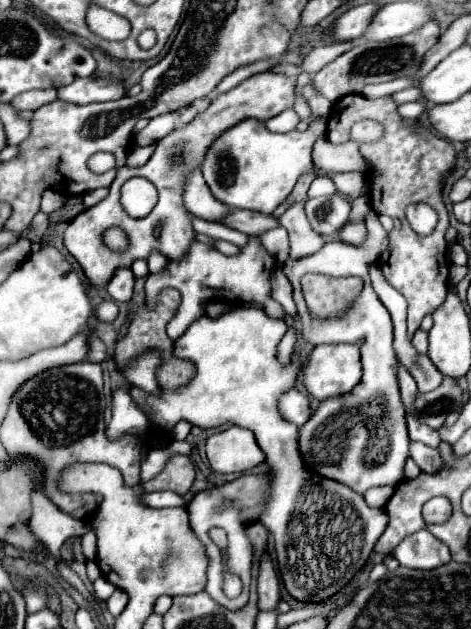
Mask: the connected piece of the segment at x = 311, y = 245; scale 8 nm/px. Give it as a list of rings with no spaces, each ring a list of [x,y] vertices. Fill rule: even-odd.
[[[294,204],[292,208],[288,208],[282,214],[280,224],[288,230],[292,258],[310,256],[324,246],[324,238],[318,232],[312,232],[312,226],[304,214],[304,204]]]

